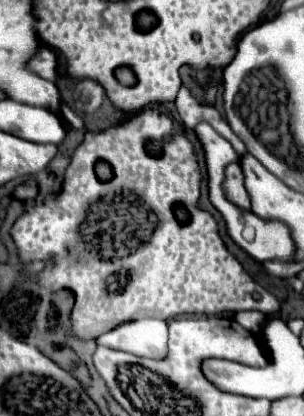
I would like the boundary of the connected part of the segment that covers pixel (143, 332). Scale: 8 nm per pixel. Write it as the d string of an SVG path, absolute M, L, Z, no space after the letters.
M142 318L120 324L96 338L100 346L130 352L134 356L160 360L168 356L168 324L160 318Z

